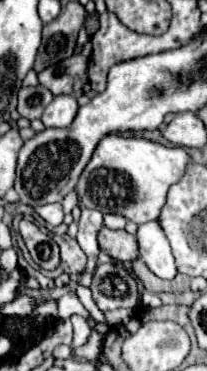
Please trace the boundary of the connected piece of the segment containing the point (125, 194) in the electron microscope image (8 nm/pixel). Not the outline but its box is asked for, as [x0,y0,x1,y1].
[77,134,191,224]

